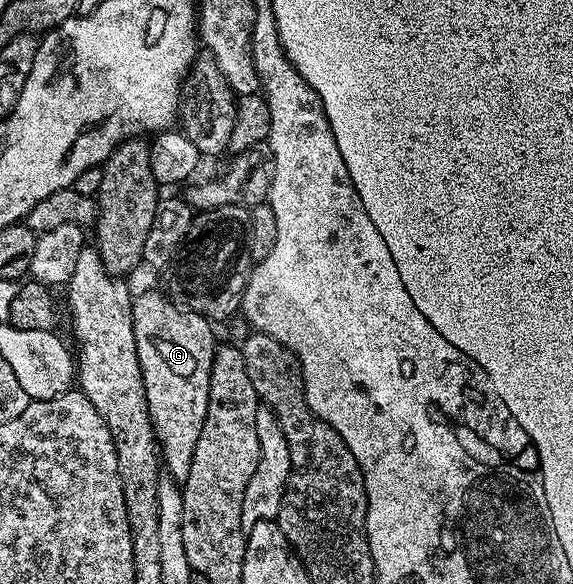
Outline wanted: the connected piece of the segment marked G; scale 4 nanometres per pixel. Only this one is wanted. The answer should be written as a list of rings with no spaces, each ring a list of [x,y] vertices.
[[[167,293],[135,295],[132,303],[132,323],[138,360],[144,377],[148,411],[156,433],[158,453],[162,459],[167,477],[176,484],[182,484],[190,476],[190,464],[194,460],[194,448],[198,436],[202,436],[202,424],[206,420],[206,408],[210,396],[210,372],[212,361],[218,349],[218,341],[212,335],[213,323],[198,312],[183,310],[175,306]]]

